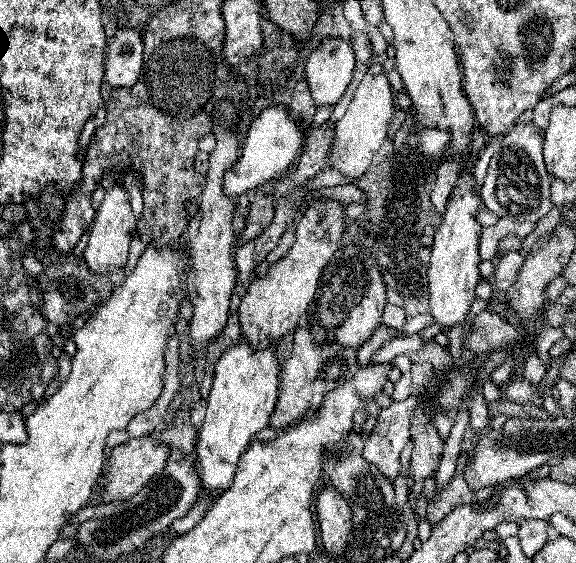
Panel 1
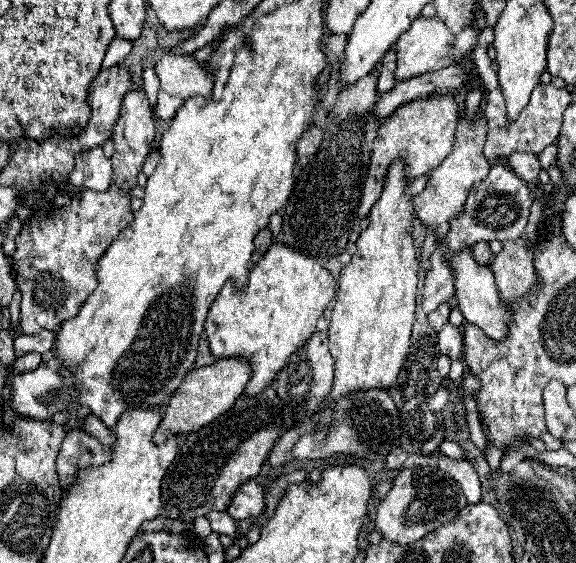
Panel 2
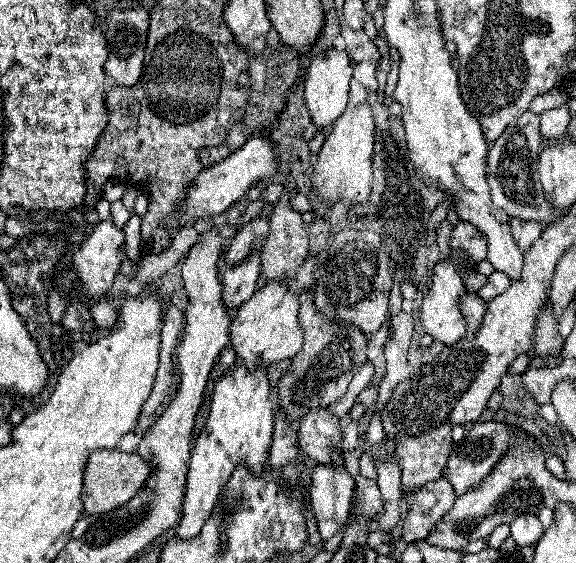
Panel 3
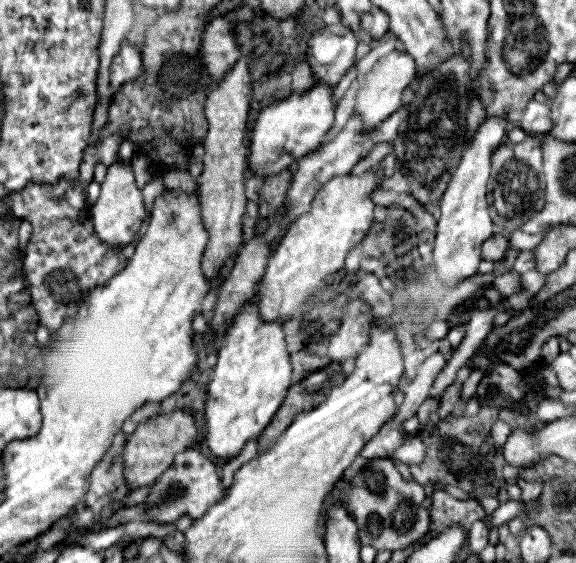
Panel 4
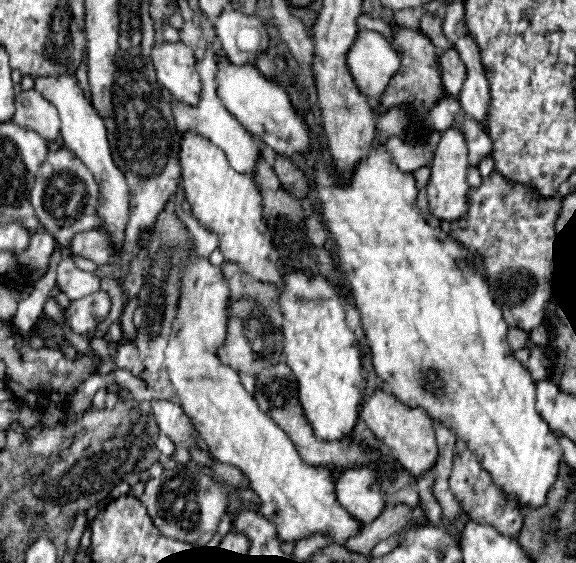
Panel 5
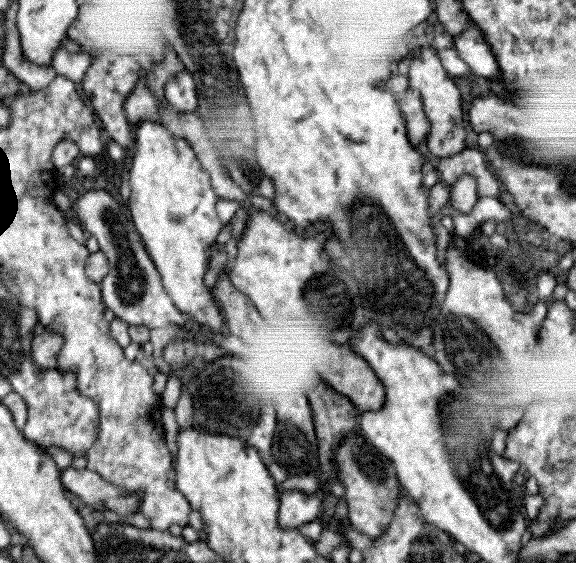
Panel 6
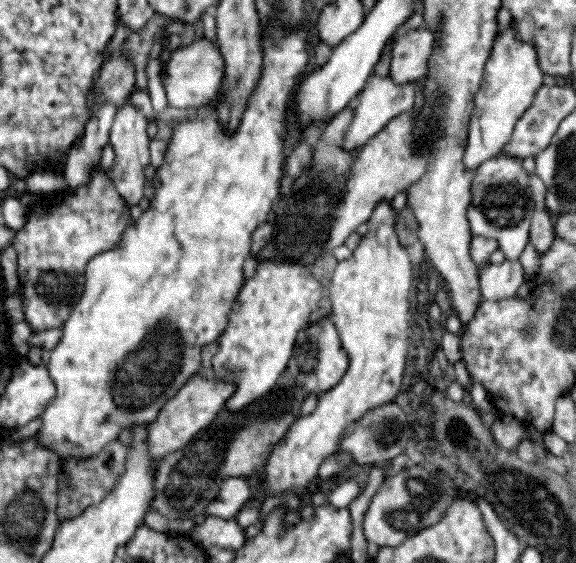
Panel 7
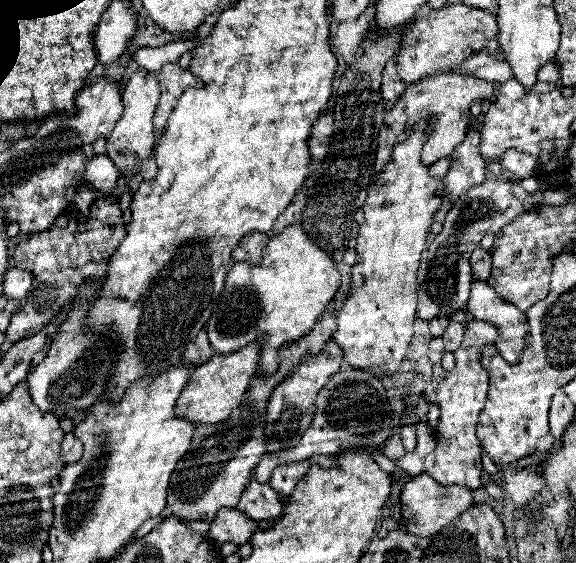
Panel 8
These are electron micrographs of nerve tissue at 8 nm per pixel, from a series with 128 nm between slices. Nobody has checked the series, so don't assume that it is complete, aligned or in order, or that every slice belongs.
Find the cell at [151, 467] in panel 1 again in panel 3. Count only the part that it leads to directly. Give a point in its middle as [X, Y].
[112, 477]

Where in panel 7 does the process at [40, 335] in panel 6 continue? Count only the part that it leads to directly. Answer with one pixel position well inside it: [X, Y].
[461, 8]

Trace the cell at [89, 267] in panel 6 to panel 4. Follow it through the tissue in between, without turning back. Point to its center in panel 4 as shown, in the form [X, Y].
[495, 249]

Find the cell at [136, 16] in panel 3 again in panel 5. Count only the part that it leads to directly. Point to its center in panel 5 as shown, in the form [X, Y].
[453, 74]

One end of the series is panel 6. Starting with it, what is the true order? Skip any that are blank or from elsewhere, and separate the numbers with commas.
6, 8, 2, 7, 5, 4, 1, 3

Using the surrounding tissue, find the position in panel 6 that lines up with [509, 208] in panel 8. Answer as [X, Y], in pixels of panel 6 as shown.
[66, 208]

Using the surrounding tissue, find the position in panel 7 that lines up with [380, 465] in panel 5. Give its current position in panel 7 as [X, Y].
[195, 465]

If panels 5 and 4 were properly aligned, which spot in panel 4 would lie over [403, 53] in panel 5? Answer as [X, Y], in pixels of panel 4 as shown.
[172, 53]

